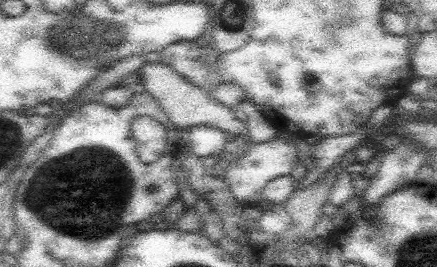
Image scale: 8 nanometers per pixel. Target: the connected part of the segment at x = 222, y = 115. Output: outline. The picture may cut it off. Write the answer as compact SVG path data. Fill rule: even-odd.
M158 62L158 64L142 66L140 72L142 72L142 90L148 92L154 98L154 102L160 104L160 108L166 112L166 116L170 118L170 122L176 128L176 132L178 132L178 128L190 130L192 126L214 126L218 130L228 132L228 136L248 134L248 126L246 126L246 122L238 120L238 112L236 110L226 108L226 106L218 104L216 100L210 100L204 90L194 88L174 68Z

